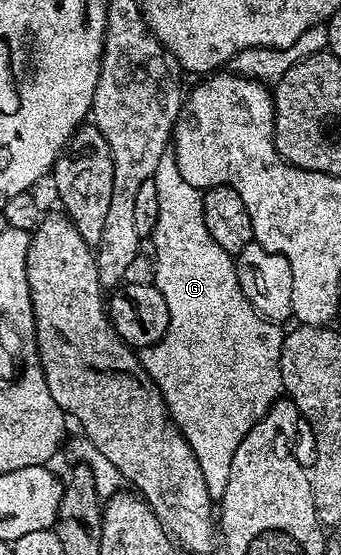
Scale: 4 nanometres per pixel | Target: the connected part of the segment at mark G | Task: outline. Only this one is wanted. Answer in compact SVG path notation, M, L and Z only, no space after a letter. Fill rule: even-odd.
M166 151L162 154L162 158L158 158L158 170L154 170L151 179L154 182L154 187L158 190L158 222L150 237L152 246L156 251L155 286L162 294L162 298L166 298L166 310L170 314L170 322L163 338L153 344L152 347L145 348L139 353L140 364L146 370L146 374L150 374L150 378L158 386L158 390L168 407L168 414L172 417L176 427L188 439L188 445L192 447L198 466L202 470L202 478L206 478L208 493L214 498L219 498L226 490L231 458L234 456L235 450L238 449L238 444L242 442L242 438L245 438L246 434L250 433L251 428L267 414L272 404L279 400L284 392L279 356L286 332L279 323L266 320L263 316L260 316L258 310L254 310L254 306L250 306L246 294L242 294L242 286L238 286L238 274L236 273L233 253L222 250L222 246L218 246L218 242L214 242L214 238L210 238L210 230L206 230L206 222L204 221L204 192L199 188L190 186L190 182L186 182L186 178L182 178L182 174L176 165L175 151Z

